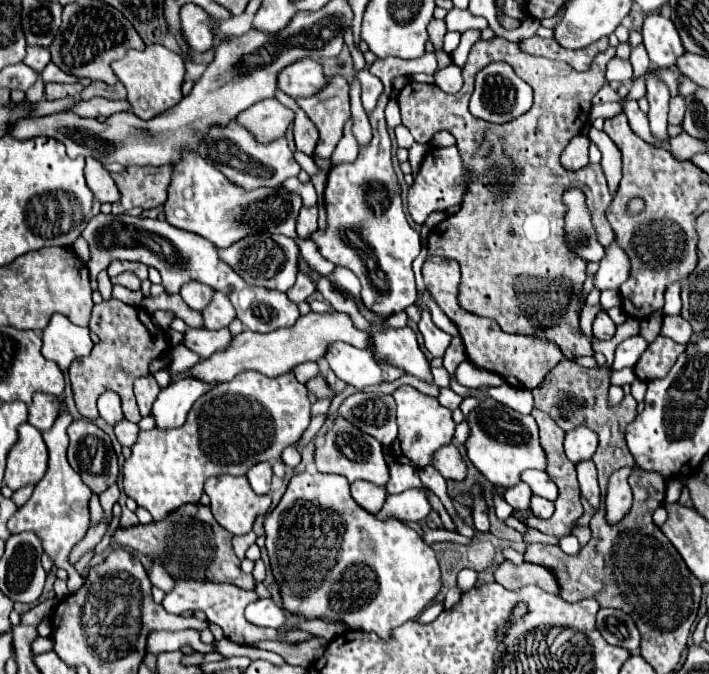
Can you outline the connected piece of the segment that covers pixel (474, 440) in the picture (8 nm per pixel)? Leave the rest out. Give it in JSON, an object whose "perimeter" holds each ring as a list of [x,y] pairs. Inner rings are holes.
{"perimeter":[[[484,399],[468,415],[468,421],[470,421],[470,441],[466,441],[468,459],[492,485],[496,487],[516,485],[526,469],[546,471],[546,453],[542,451],[538,425],[534,417],[516,413],[514,409],[494,399]]]}

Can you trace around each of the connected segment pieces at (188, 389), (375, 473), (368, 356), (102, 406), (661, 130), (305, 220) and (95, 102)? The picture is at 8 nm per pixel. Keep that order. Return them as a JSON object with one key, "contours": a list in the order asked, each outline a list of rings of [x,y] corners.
{"contours":[[[[186,377],[186,379],[180,379],[180,381],[168,385],[168,389],[160,391],[160,395],[152,407],[156,425],[160,429],[180,427],[186,421],[186,415],[188,415],[192,403],[198,397],[202,397],[204,393],[208,393],[210,389],[214,389],[216,385],[218,383],[206,383],[196,377]]],[[[338,417],[334,421],[334,425],[330,427],[330,431],[326,433],[326,441],[316,447],[314,461],[316,461],[316,467],[318,467],[320,473],[344,475],[350,483],[358,481],[358,479],[364,479],[364,481],[370,481],[374,485],[384,487],[390,479],[390,471],[388,471],[388,465],[384,461],[384,451],[382,451],[380,441],[362,433],[358,427],[350,425],[342,417]]],[[[334,343],[326,353],[326,361],[338,379],[358,391],[384,383],[382,367],[370,349],[354,349],[346,343]]],[[[106,391],[102,393],[102,397],[98,399],[98,411],[100,417],[108,423],[108,425],[116,425],[120,421],[124,421],[124,413],[122,413],[122,403],[120,397],[114,391]]],[[[654,75],[648,77],[648,103],[650,103],[650,111],[648,111],[648,119],[650,119],[650,129],[652,129],[652,135],[658,139],[658,141],[668,141],[668,99],[670,99],[670,93],[668,93],[668,87],[658,81]]],[[[302,207],[298,217],[296,233],[300,239],[310,239],[310,235],[318,229],[318,207]]],[[[94,97],[88,101],[76,99],[76,103],[70,107],[70,111],[74,111],[80,117],[100,117],[100,115],[110,117],[110,115],[114,115],[118,111],[126,111],[126,109],[128,109],[126,101],[110,101],[104,97]]]]}

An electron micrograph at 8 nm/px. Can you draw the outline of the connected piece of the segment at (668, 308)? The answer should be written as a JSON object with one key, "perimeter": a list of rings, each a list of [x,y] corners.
{"perimeter":[[[674,283],[670,289],[666,289],[666,303],[662,307],[664,315],[680,315],[682,303],[680,303],[680,285]]]}

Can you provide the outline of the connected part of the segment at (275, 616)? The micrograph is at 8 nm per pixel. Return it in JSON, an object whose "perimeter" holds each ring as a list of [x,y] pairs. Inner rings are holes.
{"perimeter":[[[258,599],[254,603],[250,603],[244,611],[246,619],[254,625],[260,625],[260,627],[282,627],[284,625],[284,609],[280,609],[272,599]]]}

